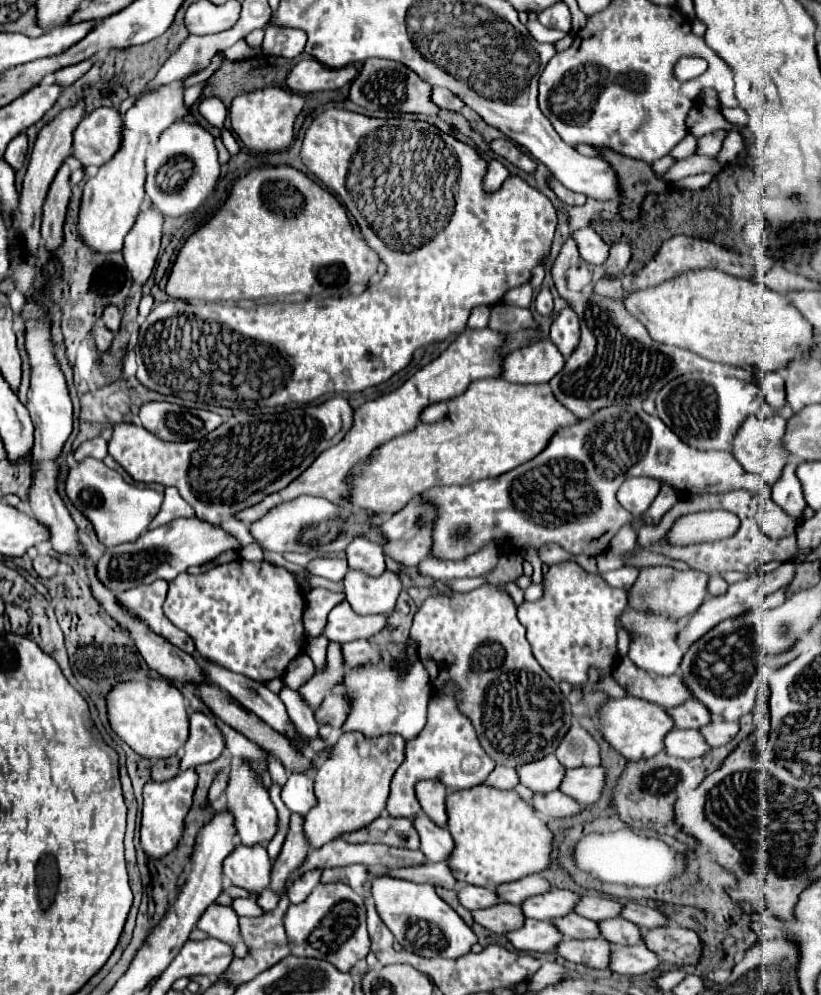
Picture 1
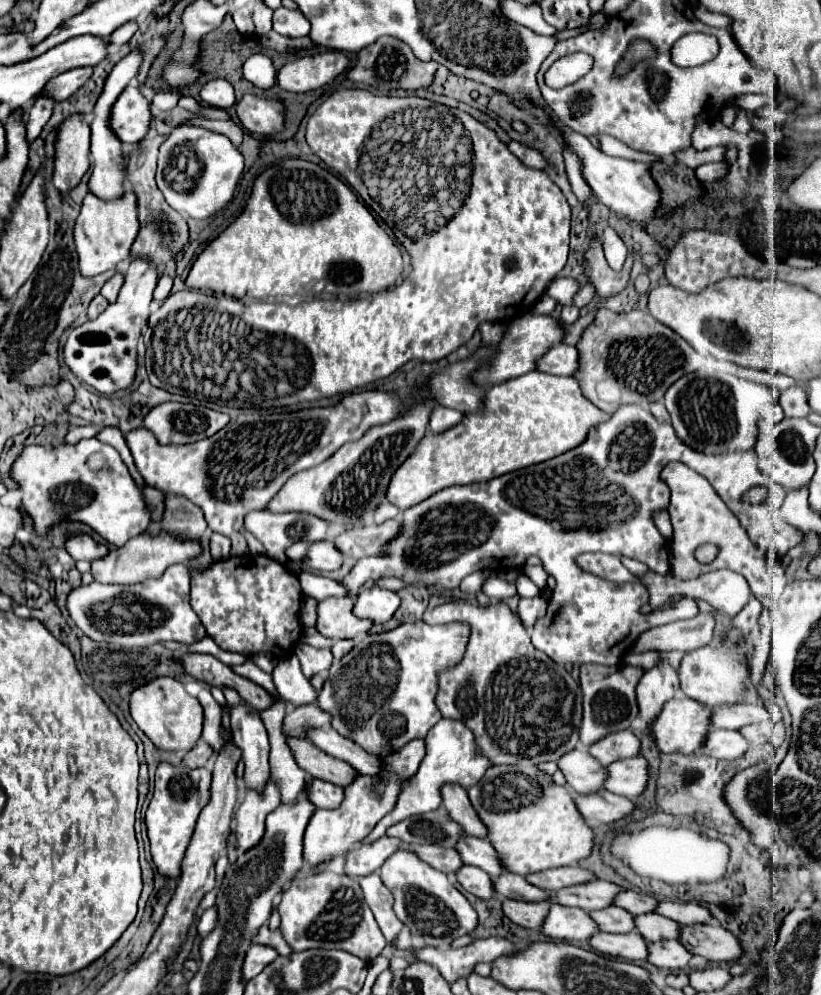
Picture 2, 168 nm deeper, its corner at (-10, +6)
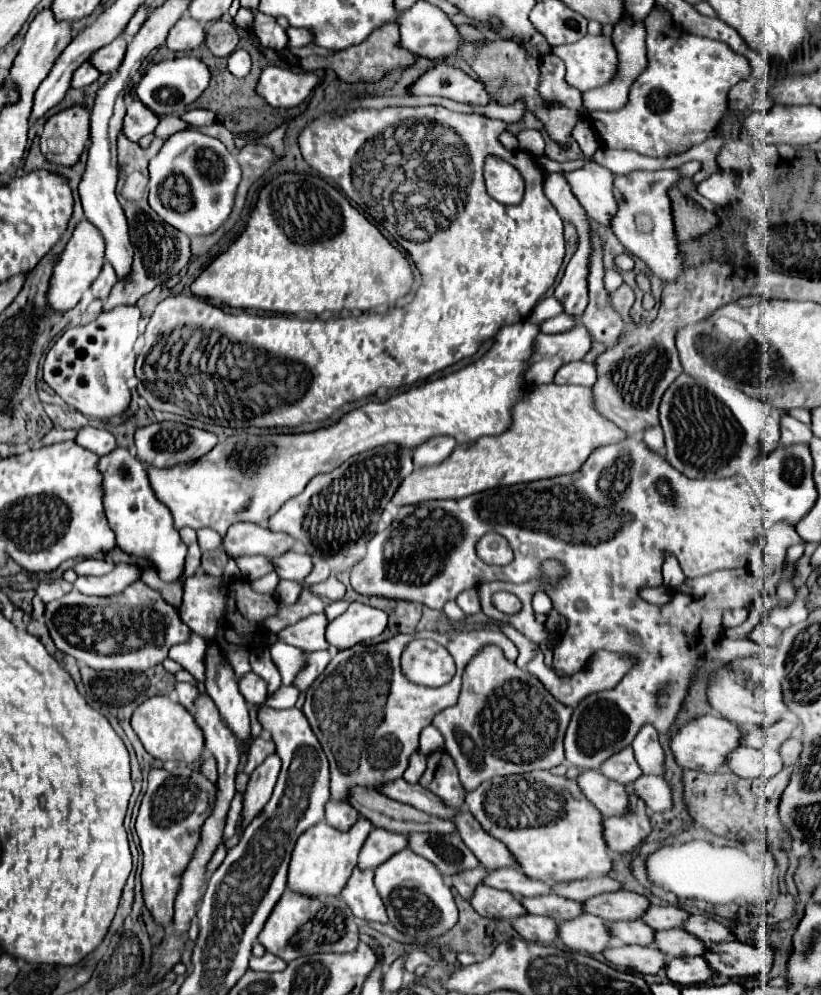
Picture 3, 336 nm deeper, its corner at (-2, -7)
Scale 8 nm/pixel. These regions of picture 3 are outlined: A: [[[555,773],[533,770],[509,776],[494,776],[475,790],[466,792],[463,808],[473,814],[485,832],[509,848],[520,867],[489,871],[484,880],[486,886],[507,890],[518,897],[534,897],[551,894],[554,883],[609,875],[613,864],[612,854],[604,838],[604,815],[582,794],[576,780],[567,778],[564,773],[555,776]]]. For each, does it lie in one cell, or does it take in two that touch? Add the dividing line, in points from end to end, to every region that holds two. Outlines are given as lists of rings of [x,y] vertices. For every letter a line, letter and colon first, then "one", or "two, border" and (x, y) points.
A: two, border (517, 869), (528, 877), (546, 881), (552, 885)

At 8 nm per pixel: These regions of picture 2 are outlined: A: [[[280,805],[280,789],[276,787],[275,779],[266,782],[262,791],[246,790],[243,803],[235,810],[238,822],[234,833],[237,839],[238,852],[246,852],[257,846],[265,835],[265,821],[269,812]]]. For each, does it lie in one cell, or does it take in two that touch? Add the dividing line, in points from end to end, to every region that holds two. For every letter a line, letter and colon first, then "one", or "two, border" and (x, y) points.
A: one

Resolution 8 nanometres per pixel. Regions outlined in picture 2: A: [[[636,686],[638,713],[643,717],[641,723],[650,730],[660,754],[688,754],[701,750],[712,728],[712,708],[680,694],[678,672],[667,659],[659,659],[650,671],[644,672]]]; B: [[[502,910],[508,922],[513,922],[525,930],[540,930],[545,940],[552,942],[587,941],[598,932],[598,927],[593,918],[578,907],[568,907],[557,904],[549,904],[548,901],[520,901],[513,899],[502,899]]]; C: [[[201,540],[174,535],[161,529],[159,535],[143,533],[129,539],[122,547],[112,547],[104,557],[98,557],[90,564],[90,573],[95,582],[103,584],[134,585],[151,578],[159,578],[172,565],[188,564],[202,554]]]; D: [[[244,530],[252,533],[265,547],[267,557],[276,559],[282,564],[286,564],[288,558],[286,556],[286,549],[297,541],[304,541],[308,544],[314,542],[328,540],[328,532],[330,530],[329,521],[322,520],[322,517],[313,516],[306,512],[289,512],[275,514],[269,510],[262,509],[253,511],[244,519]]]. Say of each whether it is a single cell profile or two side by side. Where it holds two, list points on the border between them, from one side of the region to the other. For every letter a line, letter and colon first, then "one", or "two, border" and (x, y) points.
A: two, border (679, 694), (669, 698), (662, 705), (656, 717), (645, 725)
B: two, border (551, 904), (544, 917), (540, 929)
C: one
D: one

